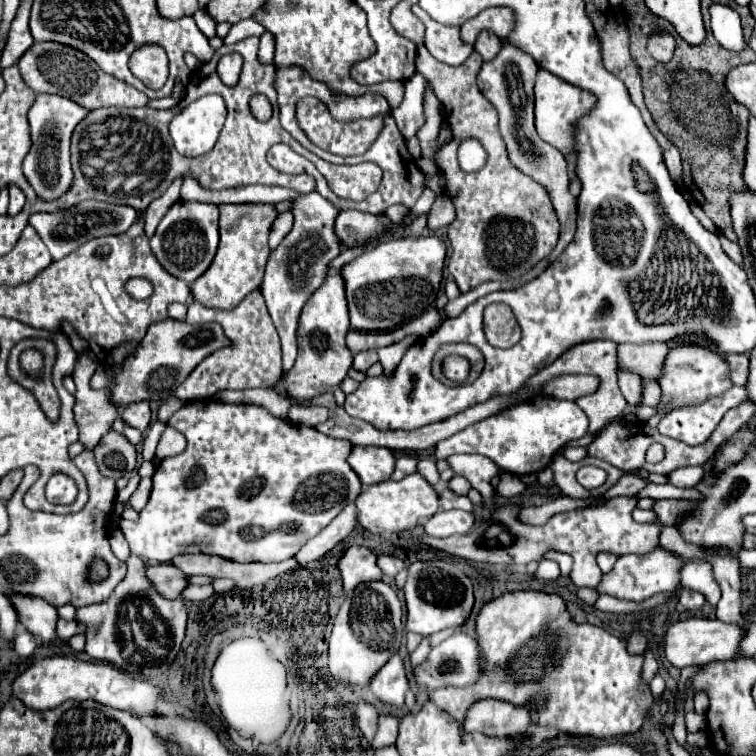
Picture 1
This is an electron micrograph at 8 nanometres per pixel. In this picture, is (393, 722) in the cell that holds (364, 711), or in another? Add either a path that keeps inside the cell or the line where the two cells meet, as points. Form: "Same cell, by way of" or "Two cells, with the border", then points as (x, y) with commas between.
Two cells, with the border (370, 745), (373, 742), (375, 735), (377, 734), (378, 718), (380, 717), (380, 715)

